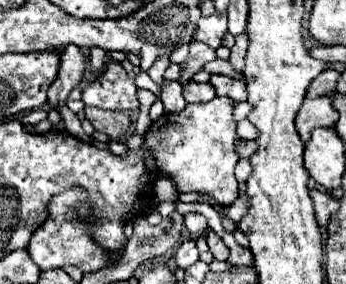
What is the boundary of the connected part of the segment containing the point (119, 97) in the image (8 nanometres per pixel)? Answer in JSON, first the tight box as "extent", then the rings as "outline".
{"extent":[83,61,137,111],"outline":[[[111,61],[103,75],[83,89],[83,103],[87,107],[111,109],[111,111],[137,111],[137,87],[125,73],[121,63]]]}

